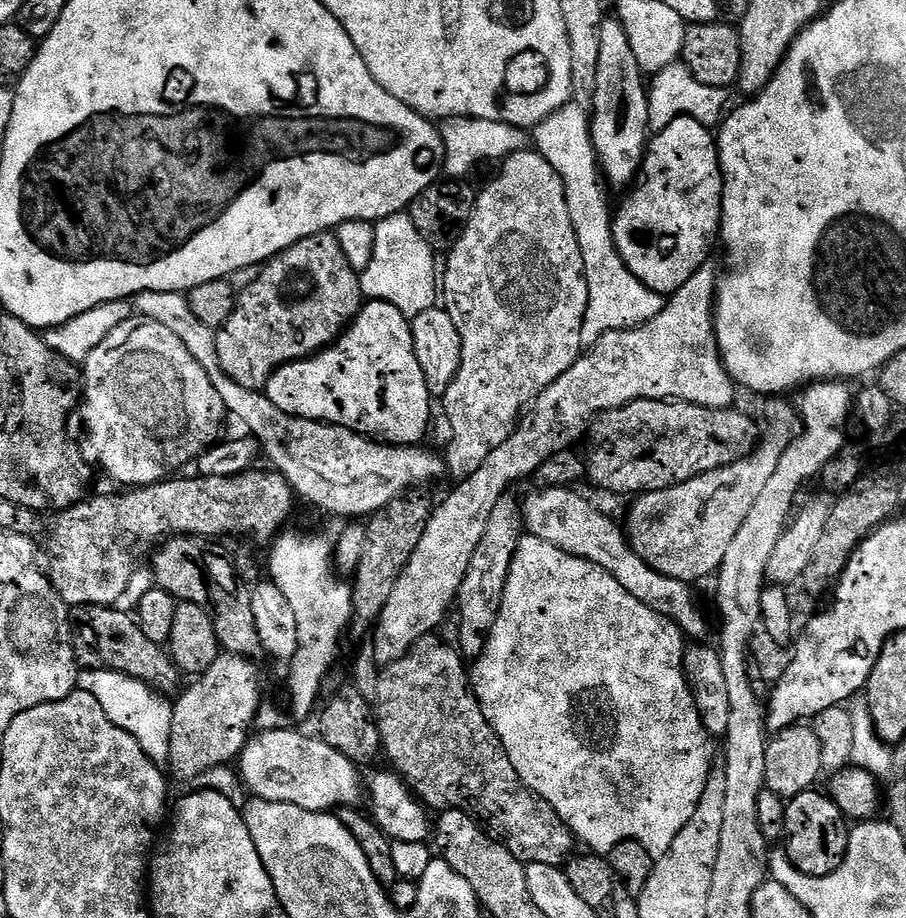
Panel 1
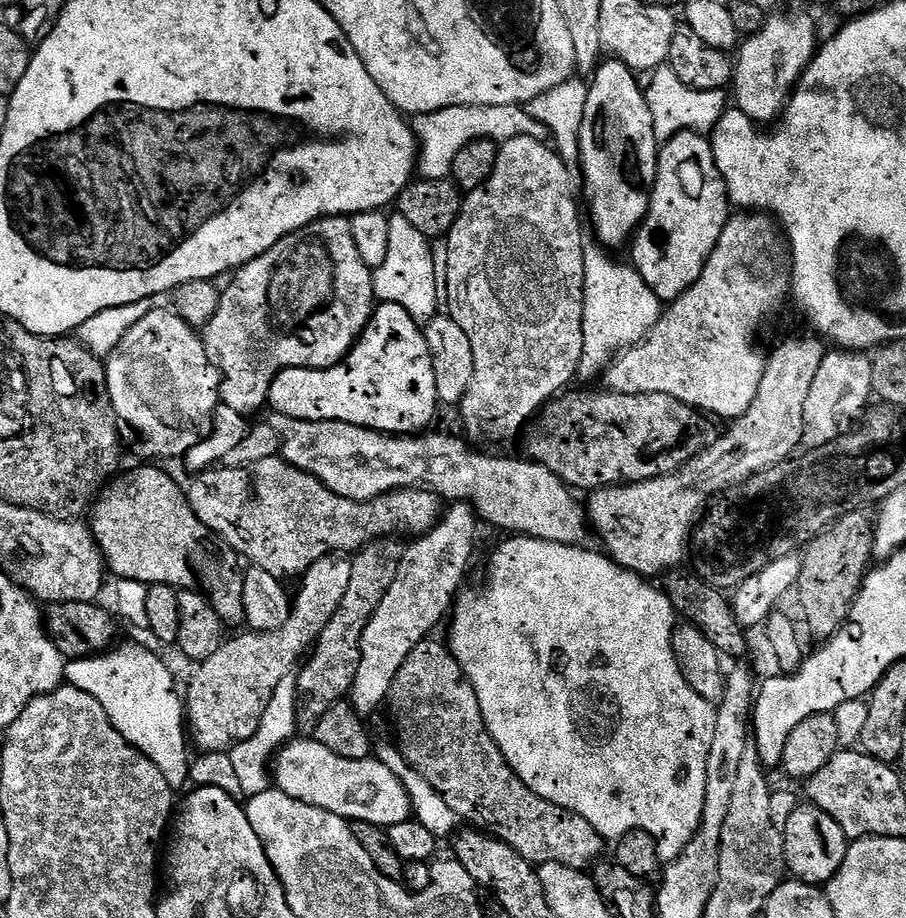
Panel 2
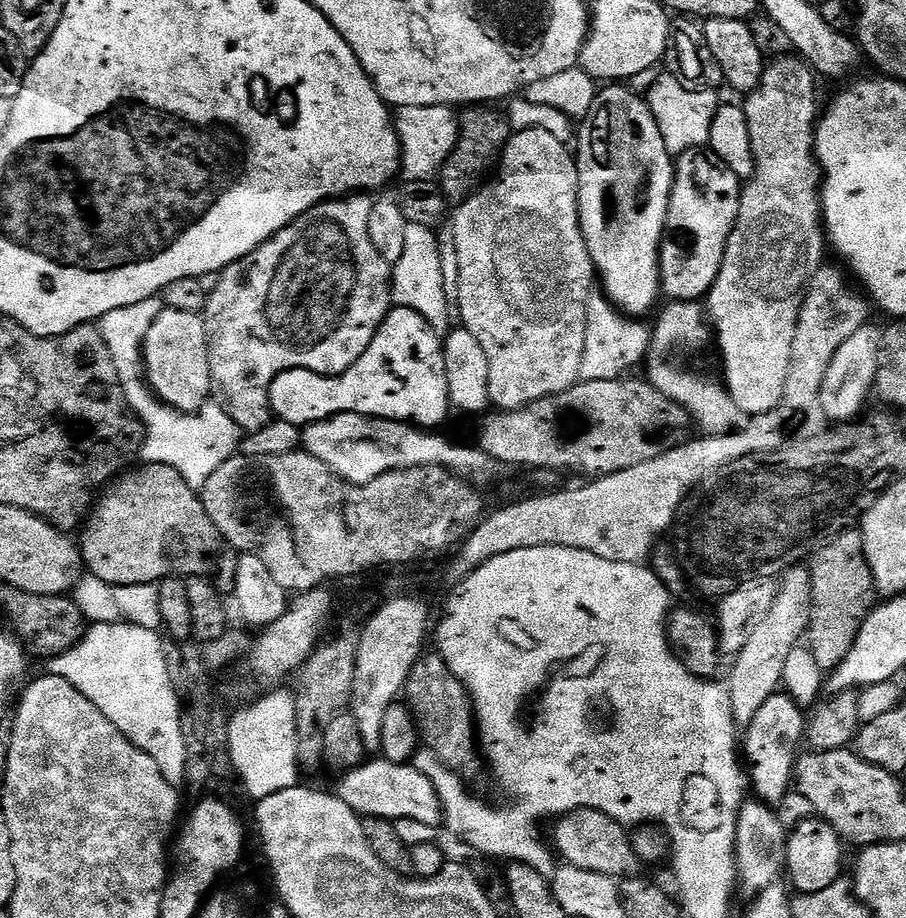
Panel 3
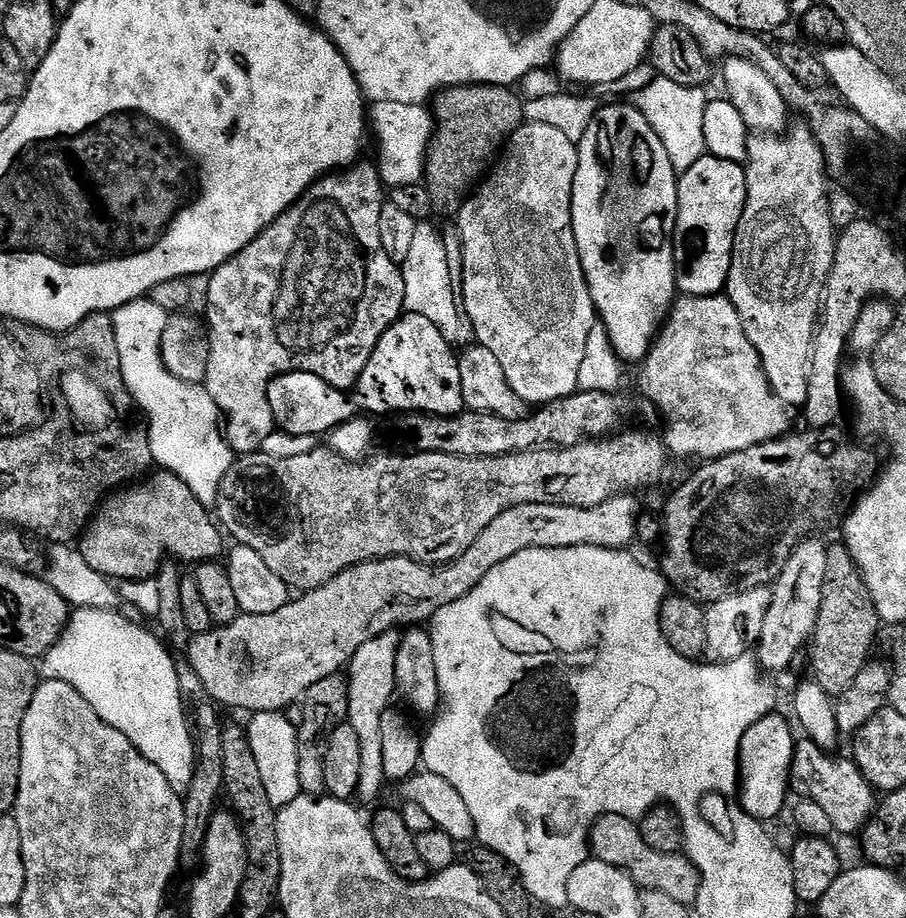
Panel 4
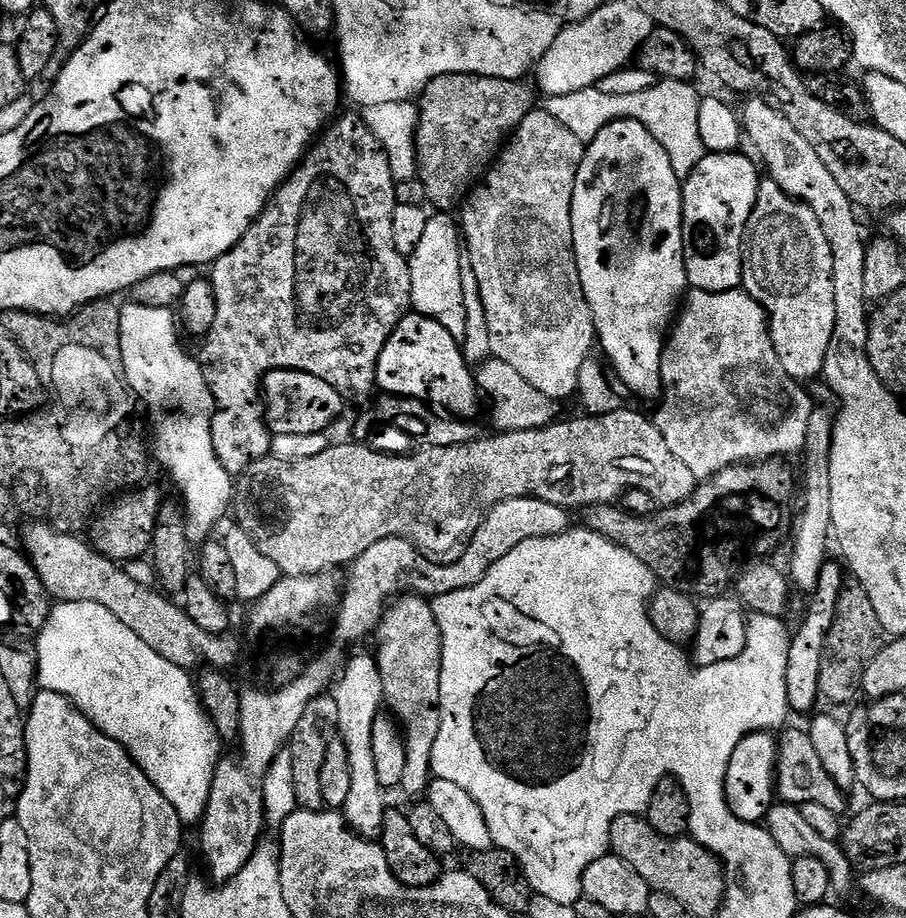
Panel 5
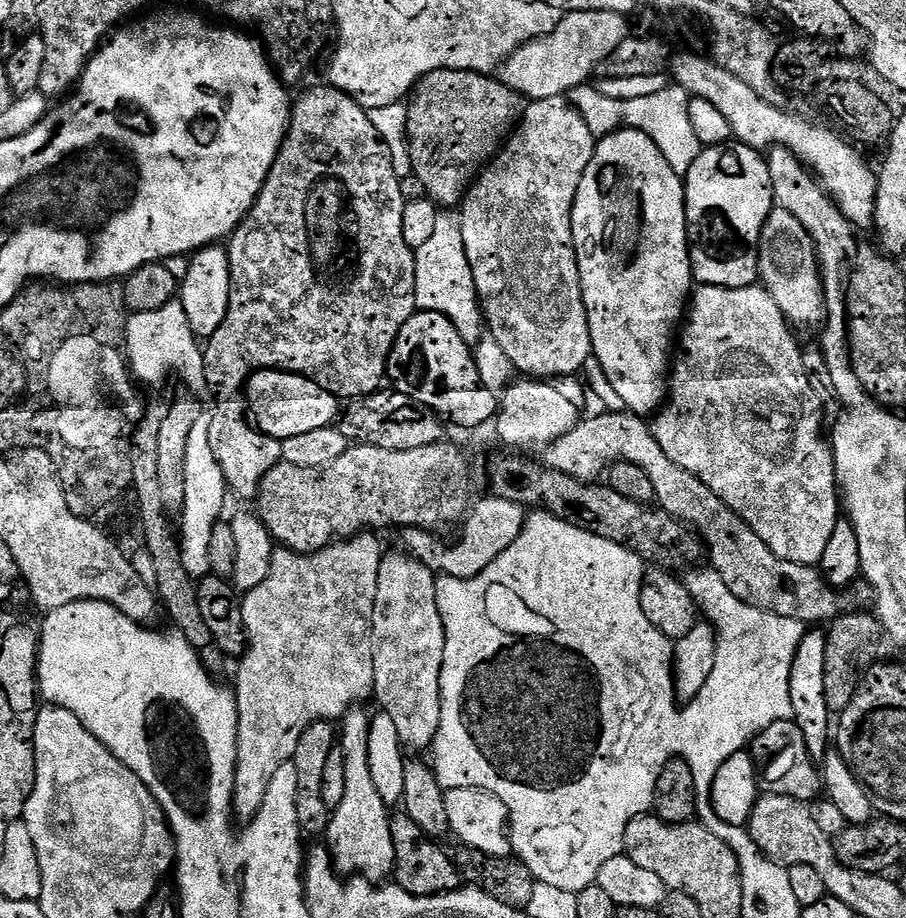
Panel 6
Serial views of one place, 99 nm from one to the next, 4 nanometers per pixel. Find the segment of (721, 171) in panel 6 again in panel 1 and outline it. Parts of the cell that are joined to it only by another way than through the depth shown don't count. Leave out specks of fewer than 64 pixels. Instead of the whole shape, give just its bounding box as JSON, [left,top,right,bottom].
[611,116,724,294]

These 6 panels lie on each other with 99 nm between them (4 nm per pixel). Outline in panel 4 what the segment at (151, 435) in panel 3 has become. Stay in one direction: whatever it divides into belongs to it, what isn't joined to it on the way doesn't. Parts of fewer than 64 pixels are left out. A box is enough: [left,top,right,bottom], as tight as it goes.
[111,298,234,506]

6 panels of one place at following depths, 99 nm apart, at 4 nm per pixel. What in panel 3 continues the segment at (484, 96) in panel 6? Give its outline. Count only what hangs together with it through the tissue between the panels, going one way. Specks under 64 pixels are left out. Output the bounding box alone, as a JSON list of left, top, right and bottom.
[438,106,510,206]

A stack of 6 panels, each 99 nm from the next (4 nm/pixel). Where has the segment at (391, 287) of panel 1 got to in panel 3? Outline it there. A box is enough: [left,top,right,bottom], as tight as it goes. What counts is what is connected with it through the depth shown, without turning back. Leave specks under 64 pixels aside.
[392,224,454,334]

